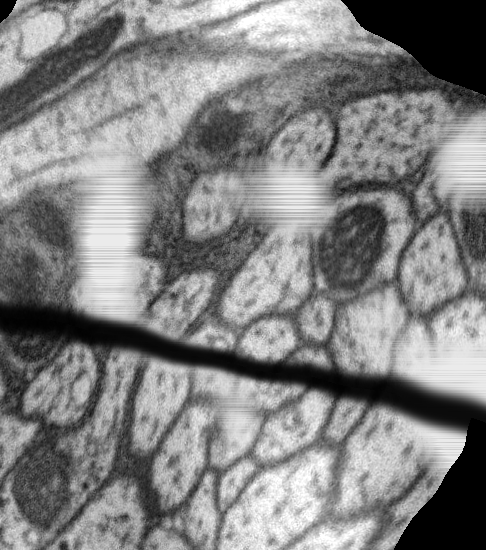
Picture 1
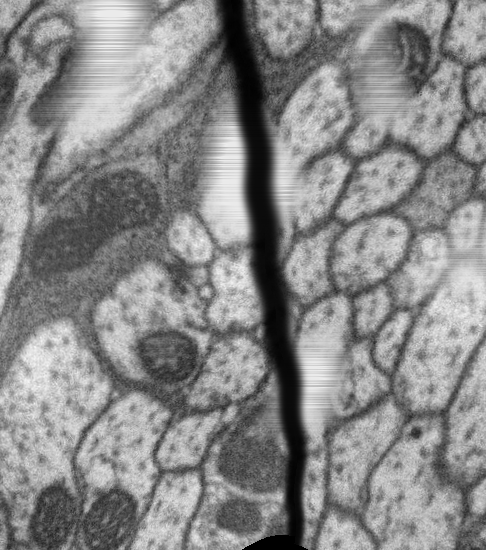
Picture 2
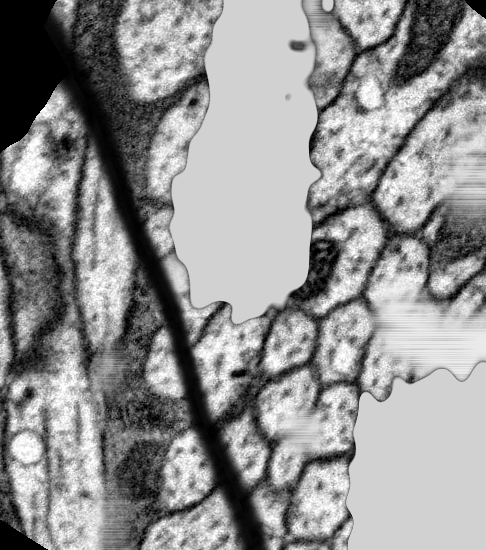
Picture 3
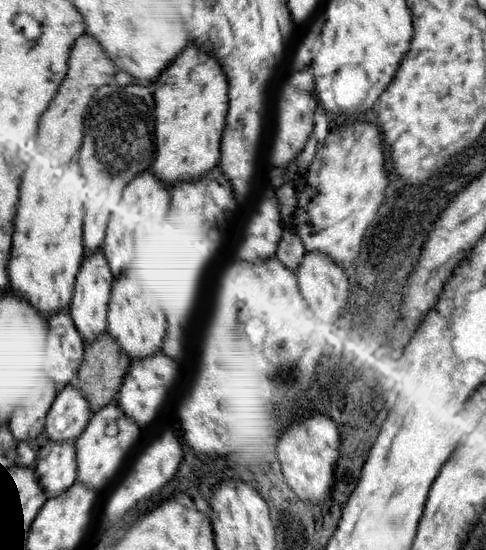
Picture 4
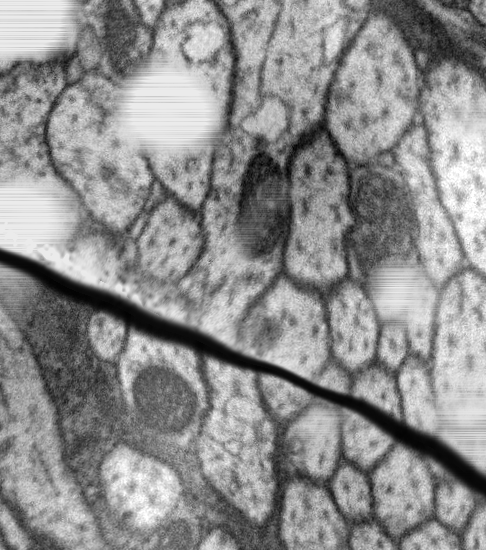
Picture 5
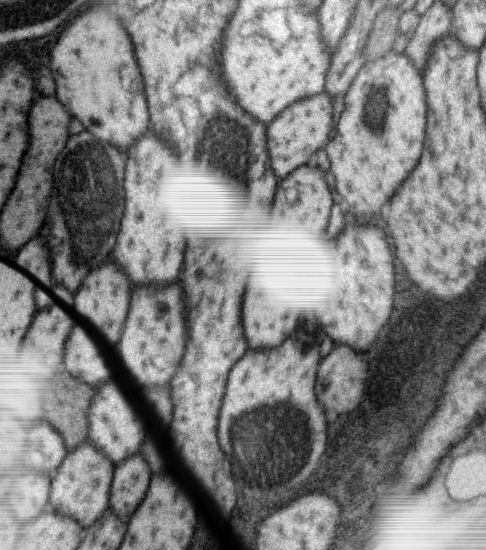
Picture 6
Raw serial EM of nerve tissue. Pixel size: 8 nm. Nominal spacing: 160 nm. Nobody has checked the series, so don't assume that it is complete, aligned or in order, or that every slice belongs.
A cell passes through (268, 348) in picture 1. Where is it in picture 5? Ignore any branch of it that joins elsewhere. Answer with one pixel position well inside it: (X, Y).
(312, 442)

